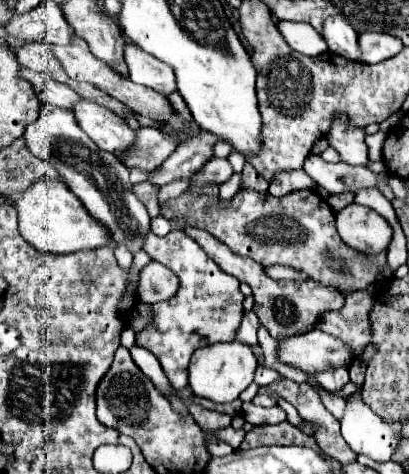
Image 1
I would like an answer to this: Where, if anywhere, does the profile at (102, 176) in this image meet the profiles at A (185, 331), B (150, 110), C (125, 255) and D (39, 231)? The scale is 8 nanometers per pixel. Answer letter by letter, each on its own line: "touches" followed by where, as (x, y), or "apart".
A: touches (143, 239)
B: apart
C: touches (124, 245)
D: touches (88, 212)

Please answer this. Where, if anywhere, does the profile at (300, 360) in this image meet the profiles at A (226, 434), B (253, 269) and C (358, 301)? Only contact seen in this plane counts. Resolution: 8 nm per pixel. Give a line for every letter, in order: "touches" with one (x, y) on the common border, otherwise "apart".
A: apart
B: touches (296, 334)
C: touches (337, 338)

